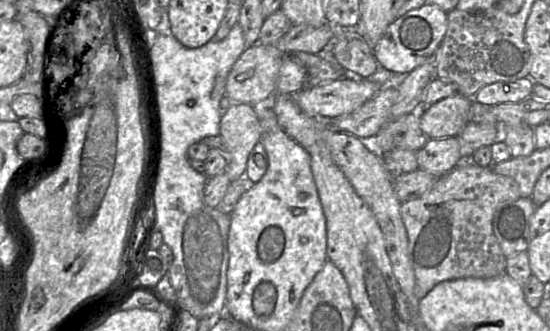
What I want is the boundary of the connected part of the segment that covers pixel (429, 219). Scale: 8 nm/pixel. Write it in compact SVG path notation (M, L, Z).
M463 160L419 198L401 203L401 215L408 236L408 256L415 274L414 293L423 298L438 283L459 278L495 278L506 273L507 257L493 230L493 218L502 203L520 198L518 183L496 174L491 167L481 167Z

